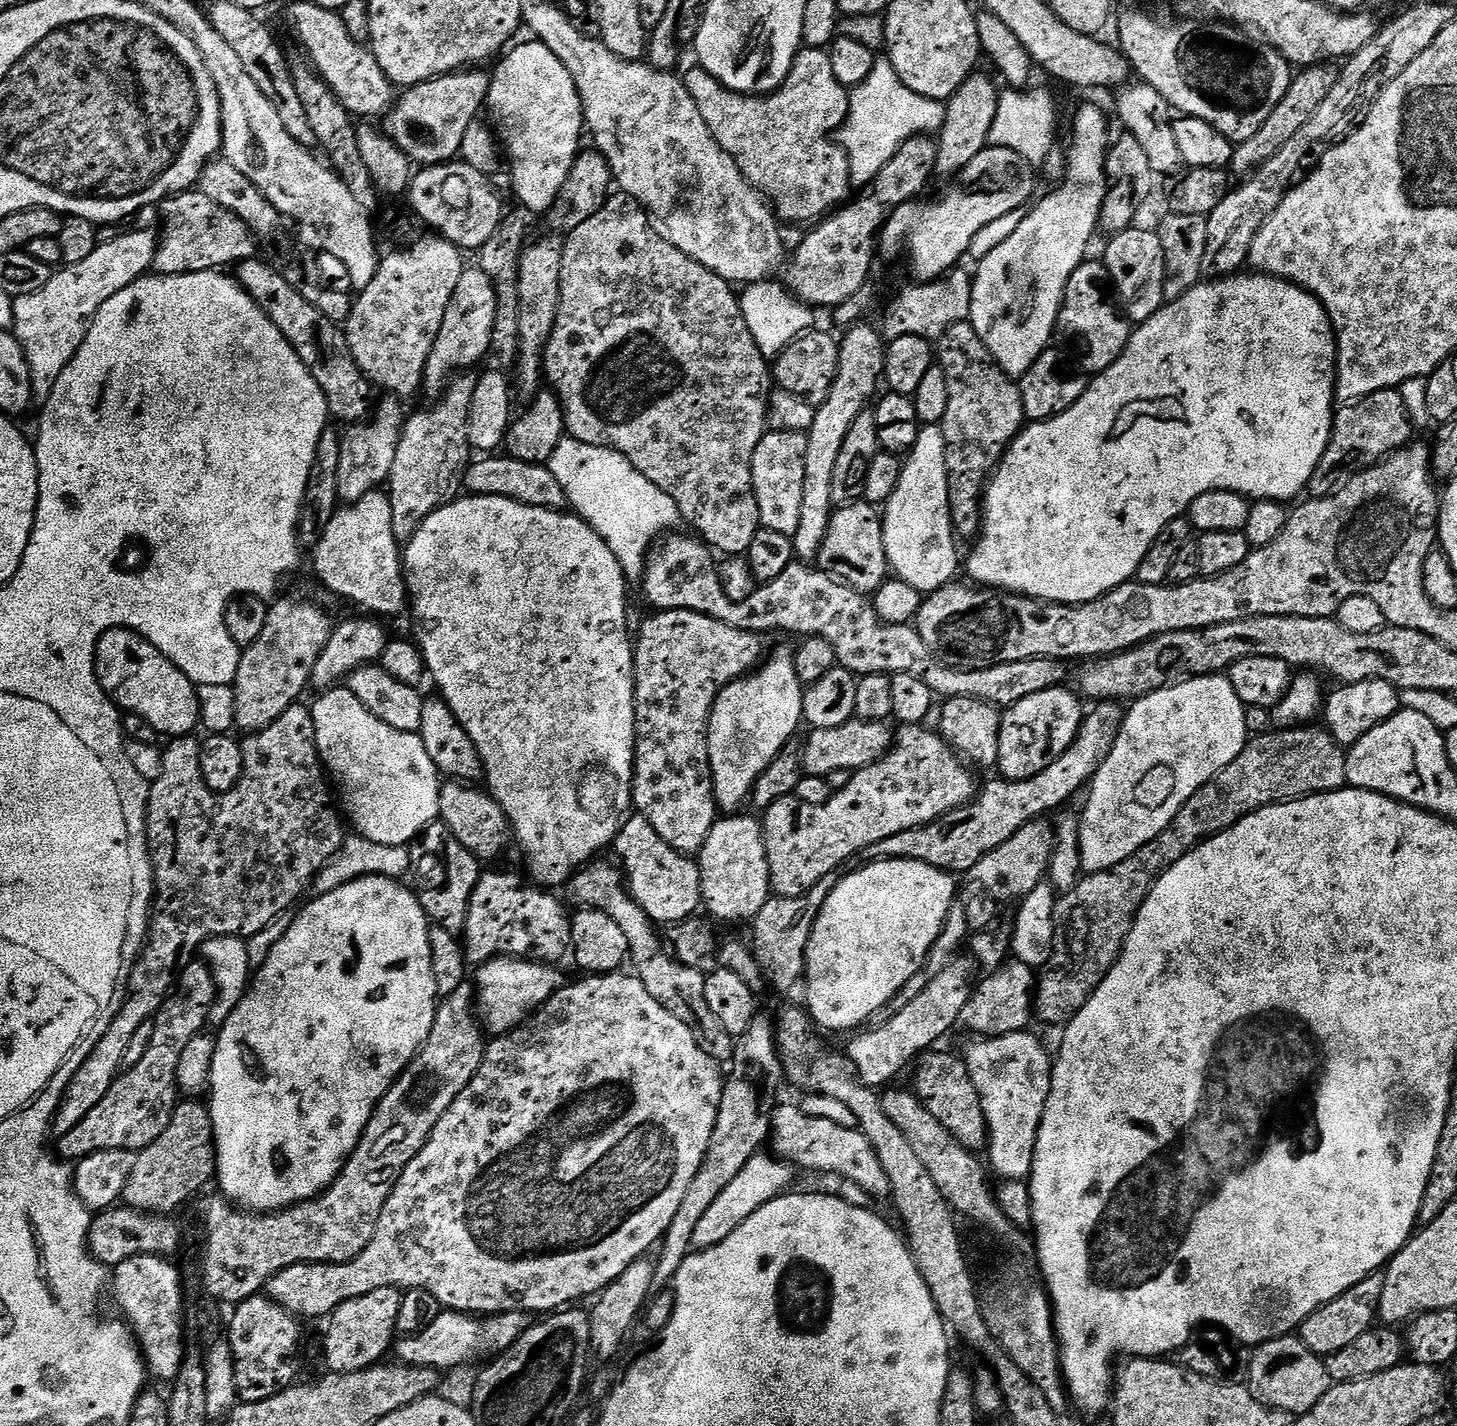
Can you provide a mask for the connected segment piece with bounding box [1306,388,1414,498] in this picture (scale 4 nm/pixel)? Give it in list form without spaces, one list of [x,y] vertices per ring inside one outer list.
[[[1395,388],[1345,403],[1335,409],[1328,449],[1322,454],[1306,492],[1309,497],[1328,496],[1345,478],[1379,464],[1389,452],[1397,452],[1413,439],[1414,429],[1406,404]]]

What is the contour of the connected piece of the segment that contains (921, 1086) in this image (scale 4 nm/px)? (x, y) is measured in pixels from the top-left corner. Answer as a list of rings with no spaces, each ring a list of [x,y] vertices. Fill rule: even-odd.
[[[928,1050],[915,1061],[916,1085],[914,1085],[914,1091],[916,1096],[924,1103],[926,1110],[930,1110],[930,1114],[934,1114],[934,1118],[938,1118],[938,1122],[942,1122],[942,1126],[946,1126],[946,1130],[950,1130],[950,1134],[954,1134],[954,1138],[958,1138],[962,1147],[977,1154],[983,1153],[988,1147],[988,1122],[982,1108],[980,1094],[970,1078],[970,1070],[963,1059],[952,1060],[950,1053],[940,1051]]]

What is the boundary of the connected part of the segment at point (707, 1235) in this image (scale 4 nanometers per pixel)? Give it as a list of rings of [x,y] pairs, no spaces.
[[[767,1155],[752,1156],[746,1166],[739,1171],[738,1176],[718,1195],[714,1204],[707,1207],[706,1214],[699,1219],[698,1226],[694,1229],[693,1249],[713,1248],[718,1242],[730,1238],[730,1234],[734,1234],[734,1230],[738,1226],[742,1226],[742,1222],[746,1222],[746,1218],[750,1218],[750,1214],[754,1214],[762,1206],[775,1200],[777,1196],[781,1195],[782,1190],[787,1189],[784,1187],[792,1180],[793,1165],[775,1155]]]

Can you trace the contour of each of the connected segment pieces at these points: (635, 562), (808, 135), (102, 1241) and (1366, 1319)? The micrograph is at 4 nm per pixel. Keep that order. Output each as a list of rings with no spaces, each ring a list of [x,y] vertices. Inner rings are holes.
[[[565,438],[558,442],[554,454],[548,459],[547,466],[554,474],[554,478],[558,478],[571,511],[578,514],[581,520],[586,521],[602,537],[606,546],[610,546],[610,550],[616,555],[620,565],[624,567],[625,577],[639,577],[643,573],[644,561],[649,548],[665,534],[679,529],[676,528],[678,526],[681,527],[680,511],[674,498],[658,490],[654,482],[647,480],[625,456],[614,450],[602,446],[590,446],[586,442]]]
[[[801,47],[786,82],[766,96],[749,96],[730,90],[699,66],[693,66],[688,73],[683,73],[682,79],[690,98],[694,98],[694,106],[698,106],[698,114],[702,114],[702,122],[706,122],[718,146],[722,146],[722,150],[734,158],[738,170],[742,170],[742,174],[771,205],[781,221],[789,220],[792,224],[804,224],[807,220],[816,222],[849,199],[848,188],[852,184],[850,162],[844,152],[844,145],[834,137],[843,128],[848,116],[850,92],[834,76],[825,49]]]
[[[113,1206],[95,1213],[92,1229],[88,1231],[88,1247],[96,1259],[109,1266],[115,1266],[123,1260],[134,1258],[137,1255],[171,1254],[180,1244],[180,1228],[172,1221],[173,1217],[159,1212],[139,1212],[137,1208],[127,1206]]]
[[[1383,1271],[1372,1272],[1358,1286],[1350,1286],[1346,1294],[1338,1294],[1330,1302],[1326,1302],[1314,1314],[1310,1314],[1300,1323],[1298,1335],[1300,1340],[1314,1354],[1327,1357],[1335,1354],[1337,1350],[1343,1350],[1345,1346],[1353,1344],[1361,1334],[1366,1334],[1376,1323],[1380,1314],[1382,1302],[1382,1286],[1384,1285]]]

